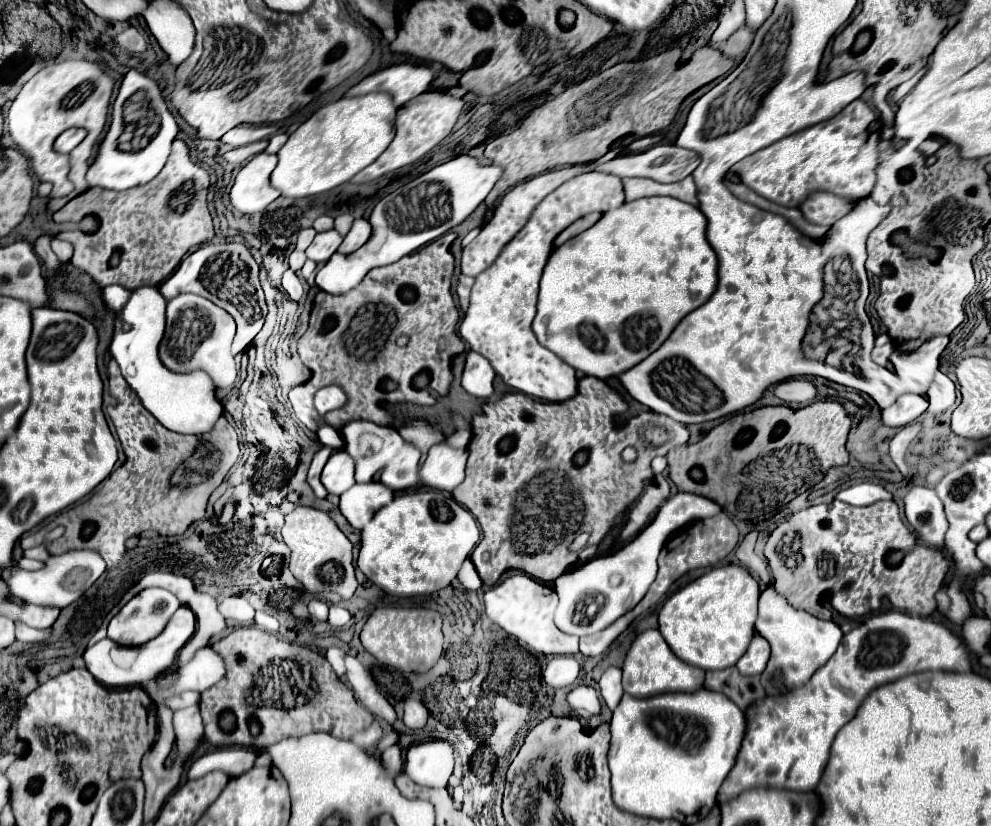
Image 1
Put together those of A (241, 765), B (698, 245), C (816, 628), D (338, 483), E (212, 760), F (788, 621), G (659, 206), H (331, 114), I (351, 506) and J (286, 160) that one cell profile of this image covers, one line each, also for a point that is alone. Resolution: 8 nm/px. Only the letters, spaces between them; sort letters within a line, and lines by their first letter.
A E
B G
C F
D
H J
I

